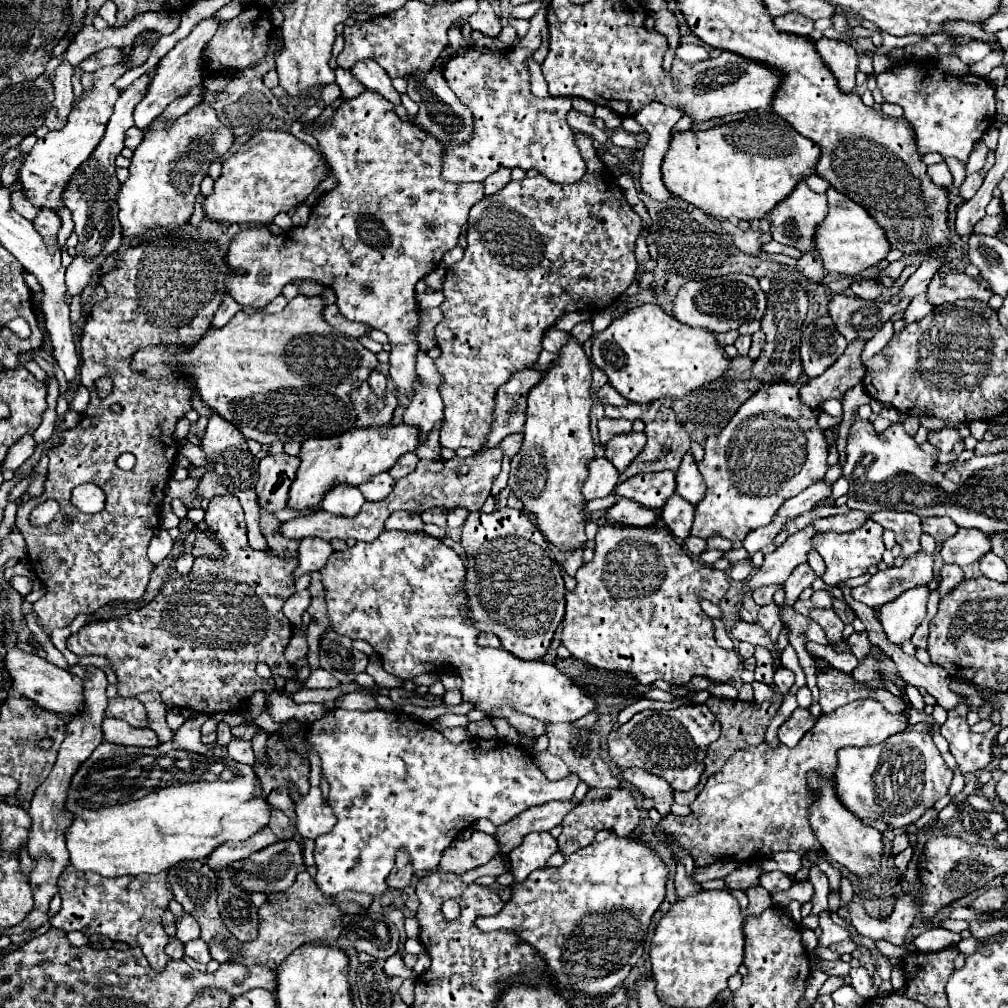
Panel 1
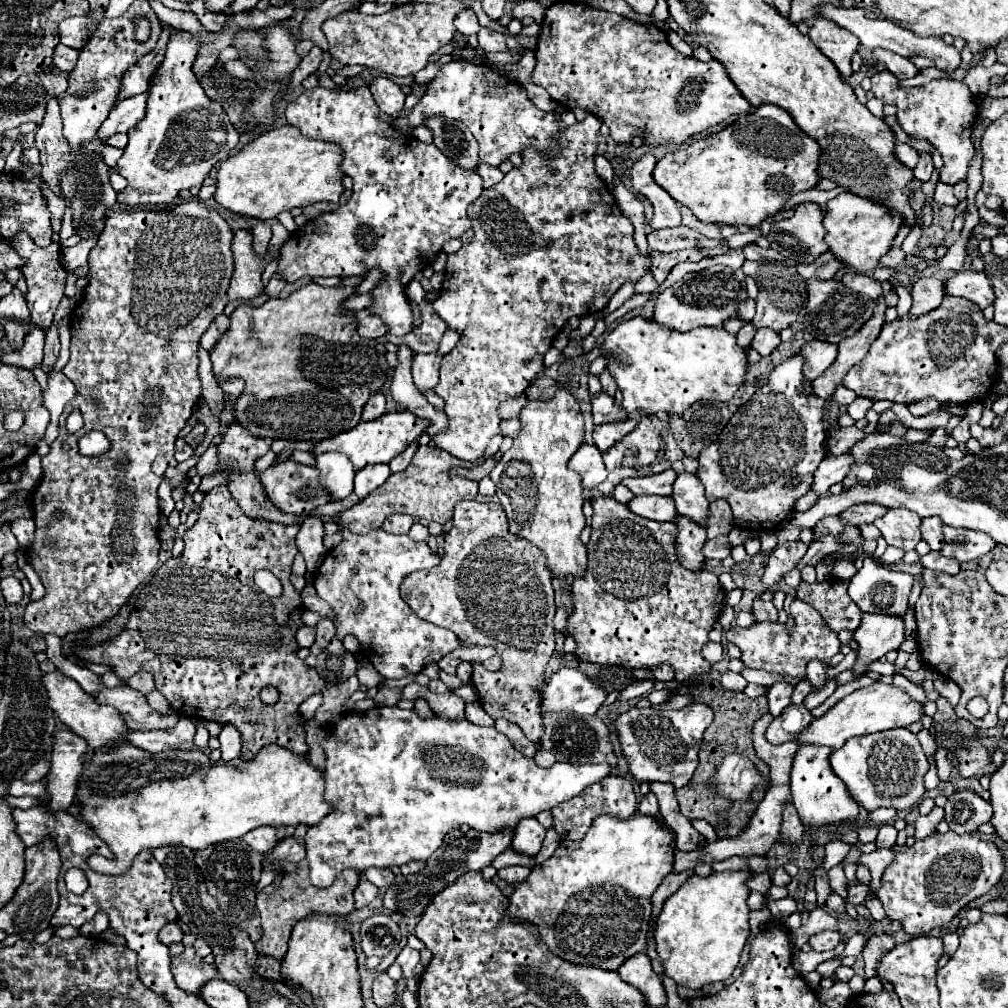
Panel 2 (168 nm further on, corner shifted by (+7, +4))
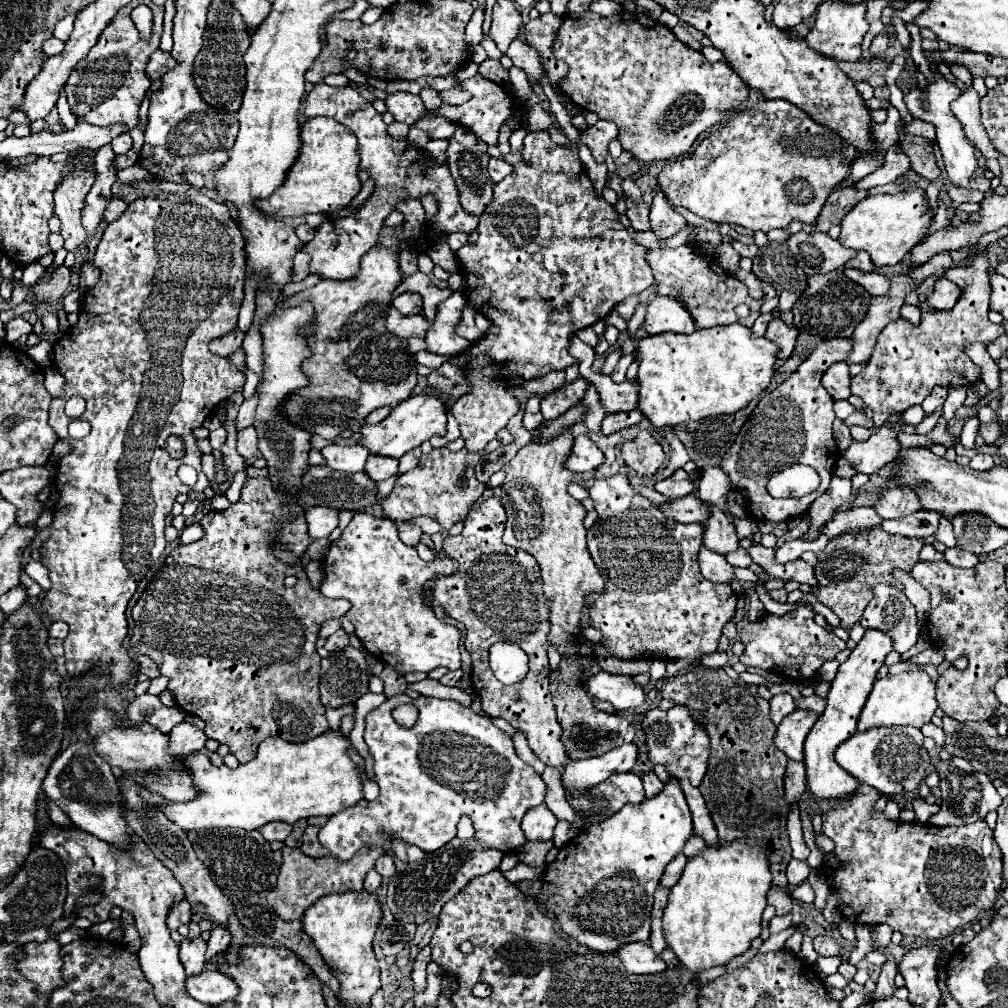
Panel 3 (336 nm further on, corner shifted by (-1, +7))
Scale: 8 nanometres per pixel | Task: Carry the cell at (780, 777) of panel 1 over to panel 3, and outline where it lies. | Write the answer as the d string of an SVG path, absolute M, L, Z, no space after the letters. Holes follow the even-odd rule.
M911 670L911 672L901 672L895 676L885 676L881 680L875 680L873 690L861 710L859 722L857 722L857 732L865 732L867 728L877 728L877 726L895 726L895 724L911 724L921 728L931 720L931 716L937 710L937 700L935 700L935 684L923 670Z

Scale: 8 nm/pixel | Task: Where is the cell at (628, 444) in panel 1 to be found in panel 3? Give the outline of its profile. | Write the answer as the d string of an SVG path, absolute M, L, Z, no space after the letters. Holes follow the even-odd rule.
M635 408L633 412L619 412L619 414L613 414L613 416L605 416L601 430L603 430L605 436L609 436L609 434L619 432L619 430L623 430L623 428L629 428L629 426L641 422L641 420L643 420L643 416L641 416L641 412Z

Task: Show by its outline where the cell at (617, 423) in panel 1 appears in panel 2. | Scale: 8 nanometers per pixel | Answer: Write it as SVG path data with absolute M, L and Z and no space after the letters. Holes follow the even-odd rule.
M603 391L591 397L593 405L593 421L595 425L601 423L611 423L611 421L623 421L627 417L627 411L615 403L613 397L605 395Z

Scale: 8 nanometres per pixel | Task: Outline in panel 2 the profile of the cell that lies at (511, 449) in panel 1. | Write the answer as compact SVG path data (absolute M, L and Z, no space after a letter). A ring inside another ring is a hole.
M503 419L501 421L501 435L505 437L517 437L521 431L521 421L519 419Z

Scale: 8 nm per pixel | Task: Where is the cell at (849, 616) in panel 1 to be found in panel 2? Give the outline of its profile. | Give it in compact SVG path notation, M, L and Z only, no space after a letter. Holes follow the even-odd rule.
M825 579L823 583L805 583L801 581L797 587L797 599L813 605L825 623L839 631L855 631L861 623L863 613L847 595L849 579Z

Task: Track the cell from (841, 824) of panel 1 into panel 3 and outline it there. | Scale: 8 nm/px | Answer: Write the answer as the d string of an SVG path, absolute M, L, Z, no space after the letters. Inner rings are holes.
M867 628L865 636L861 642L855 646L851 656L839 666L839 672L835 680L831 682L831 690L827 696L827 708L811 728L807 740L805 740L805 776L807 776L807 786L809 792L815 800L841 800L841 798L851 798L859 786L859 782L849 776L837 762L835 762L835 750L839 744L849 740L855 734L855 724L857 716L871 692L871 686L877 678L879 668L885 664L887 654L893 650L893 640L889 634L881 630Z

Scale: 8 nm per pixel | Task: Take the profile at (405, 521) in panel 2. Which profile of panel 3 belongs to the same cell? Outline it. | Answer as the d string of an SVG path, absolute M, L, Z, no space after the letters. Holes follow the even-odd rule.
M401 522L401 524L397 524L397 528L399 528L399 536L405 544L409 544L409 546L419 544L419 538L421 538L421 528L419 526L415 526L411 522Z

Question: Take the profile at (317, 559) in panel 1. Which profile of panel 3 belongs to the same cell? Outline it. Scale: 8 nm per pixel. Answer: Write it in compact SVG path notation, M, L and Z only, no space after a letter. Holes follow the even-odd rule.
M313 506L307 510L307 524L311 538L327 538L339 524L339 512L325 506Z

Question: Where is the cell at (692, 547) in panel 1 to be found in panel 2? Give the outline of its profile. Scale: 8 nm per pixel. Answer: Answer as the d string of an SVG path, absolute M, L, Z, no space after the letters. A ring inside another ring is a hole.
M725 535L713 537L711 541L705 543L703 555L705 555L707 559L719 559L719 561L723 561L725 557L731 555L731 543L729 543L729 539L727 539Z

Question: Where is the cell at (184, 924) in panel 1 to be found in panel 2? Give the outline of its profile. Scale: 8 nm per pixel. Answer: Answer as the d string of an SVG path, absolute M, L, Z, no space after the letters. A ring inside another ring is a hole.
M187 933L181 941L185 945L185 951L172 959L172 974L175 977L175 983L187 993L199 993L199 987L203 983L219 975L213 965L207 964L201 957L195 955L193 951L195 939L197 937L193 933Z

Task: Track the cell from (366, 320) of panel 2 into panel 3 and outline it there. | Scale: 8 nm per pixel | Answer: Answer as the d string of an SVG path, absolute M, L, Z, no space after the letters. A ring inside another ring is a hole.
M389 306L389 312L385 316L385 328L397 336L397 338L411 338L411 336L419 336L425 338L425 332L429 328L429 322L421 316L403 316L401 312L397 312L393 306Z

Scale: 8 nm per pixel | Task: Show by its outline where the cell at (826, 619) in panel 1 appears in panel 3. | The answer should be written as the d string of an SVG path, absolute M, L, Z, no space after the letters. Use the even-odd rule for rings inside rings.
M799 606L783 616L769 614L759 624L757 634L745 640L745 652L739 660L745 666L757 666L767 672L779 672L791 680L809 680L815 676L815 672L825 660L833 660L843 648L845 642L835 636L835 632L815 622L815 612L809 606Z

